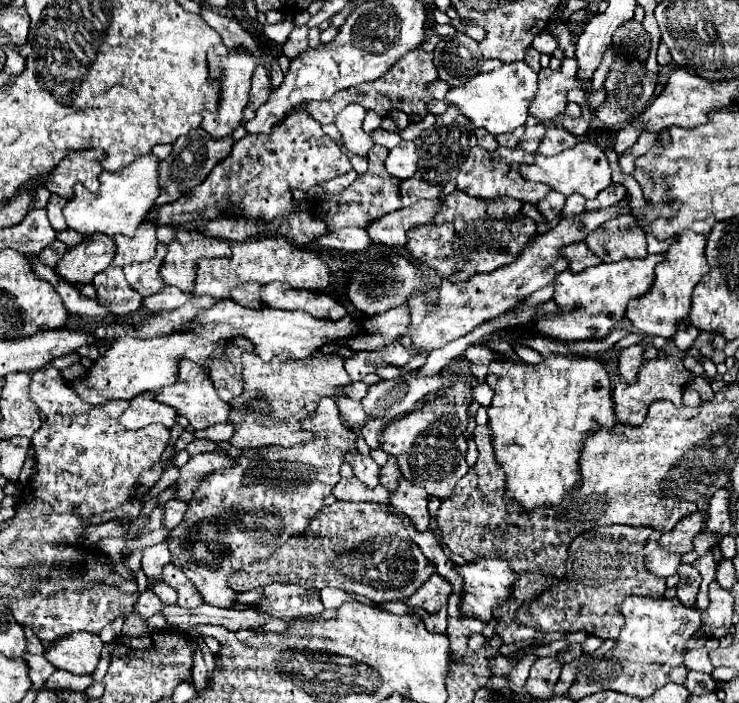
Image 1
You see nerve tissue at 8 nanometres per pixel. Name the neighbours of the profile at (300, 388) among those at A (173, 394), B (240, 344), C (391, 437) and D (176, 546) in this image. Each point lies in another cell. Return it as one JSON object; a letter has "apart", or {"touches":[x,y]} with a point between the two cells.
{"A":{"touches":[230,411]},"B":{"touches":[241,376]},"C":"apart","D":{"touches":[302,428]}}

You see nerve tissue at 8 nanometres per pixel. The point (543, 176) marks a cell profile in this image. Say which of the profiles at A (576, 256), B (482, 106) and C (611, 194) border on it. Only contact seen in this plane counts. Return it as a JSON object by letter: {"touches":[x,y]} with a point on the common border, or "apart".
{"A":"apart","B":"apart","C":{"touches":[599,192]}}

